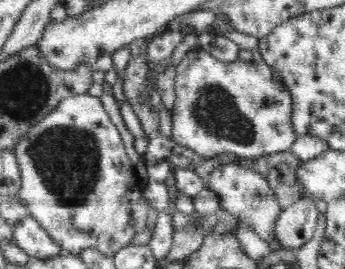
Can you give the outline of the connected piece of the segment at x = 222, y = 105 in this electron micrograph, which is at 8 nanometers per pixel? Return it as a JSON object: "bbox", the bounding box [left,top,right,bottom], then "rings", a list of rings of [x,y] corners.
{"bbox":[170,49,298,159],"rings":[[[201,49],[191,50],[183,56],[176,67],[174,89],[176,101],[171,114],[170,139],[204,158],[211,159],[213,156],[231,152],[244,159],[255,159],[289,150],[298,138],[291,124],[293,114],[291,92],[263,59],[250,62],[238,59],[233,63],[225,63]]]}

